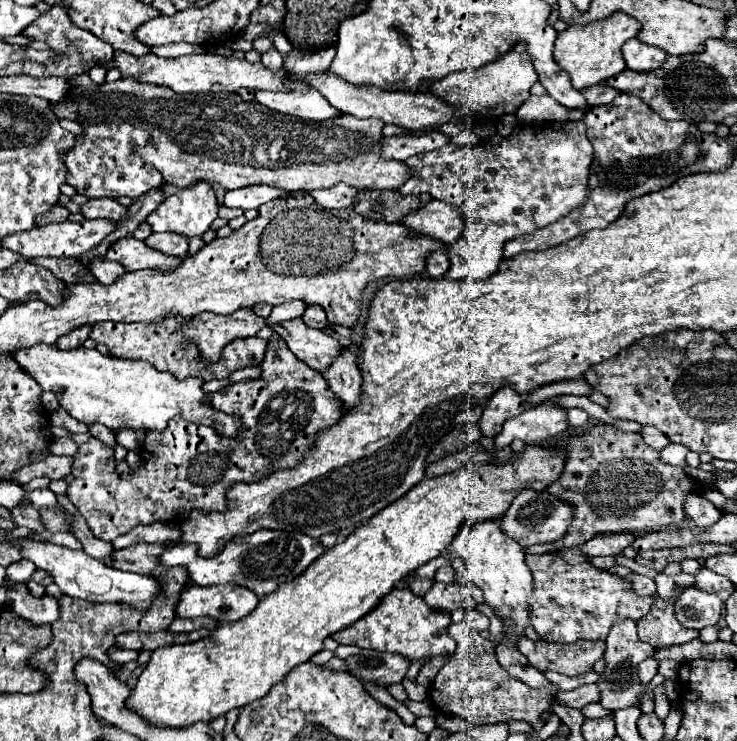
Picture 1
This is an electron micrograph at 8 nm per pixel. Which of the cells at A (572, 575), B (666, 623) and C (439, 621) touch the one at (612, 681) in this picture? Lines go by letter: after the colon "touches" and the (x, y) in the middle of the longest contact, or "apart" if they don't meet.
A: touches (617, 622)
B: touches (641, 639)
C: apart

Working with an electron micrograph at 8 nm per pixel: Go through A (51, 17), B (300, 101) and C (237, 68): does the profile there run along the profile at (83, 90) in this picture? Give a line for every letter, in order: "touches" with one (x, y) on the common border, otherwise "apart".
A: touches (76, 73)
B: touches (292, 115)
C: touches (173, 90)

